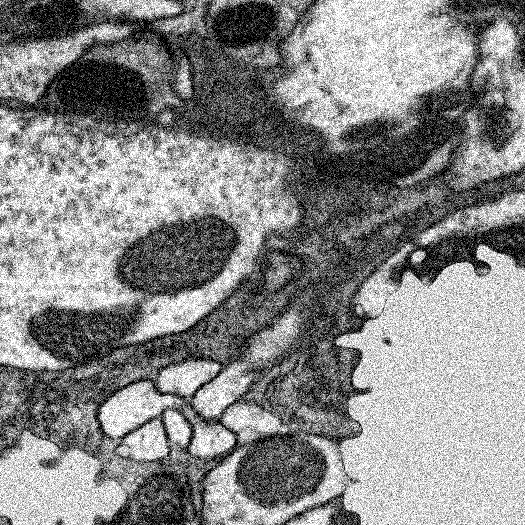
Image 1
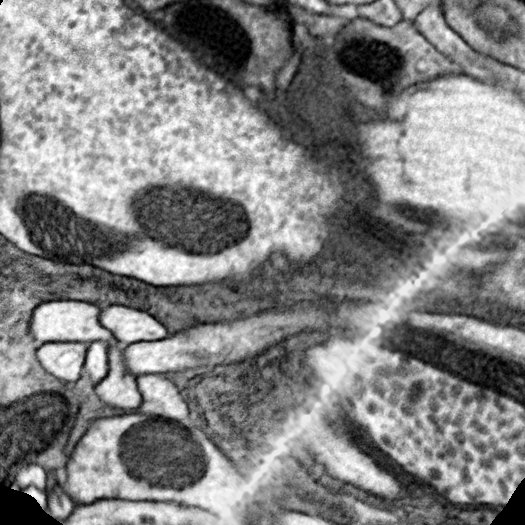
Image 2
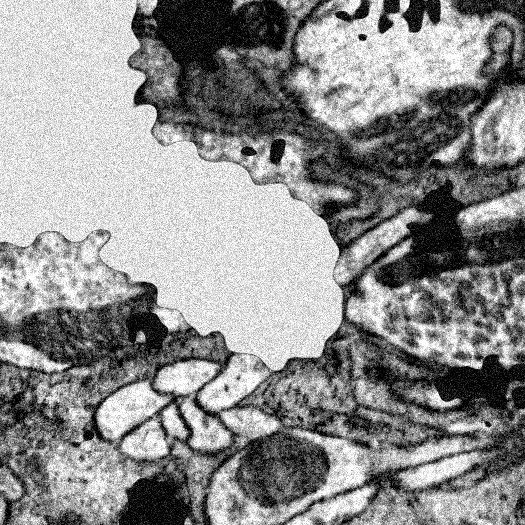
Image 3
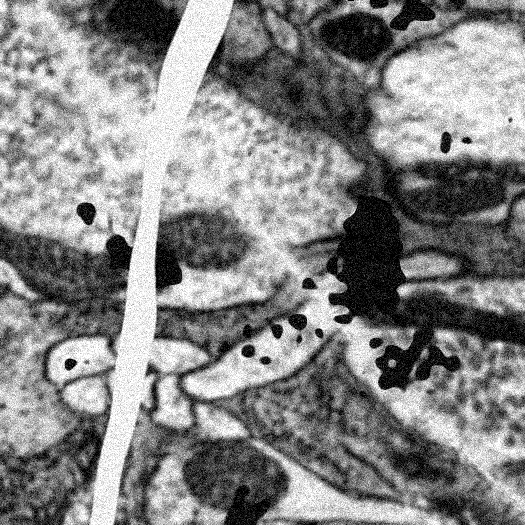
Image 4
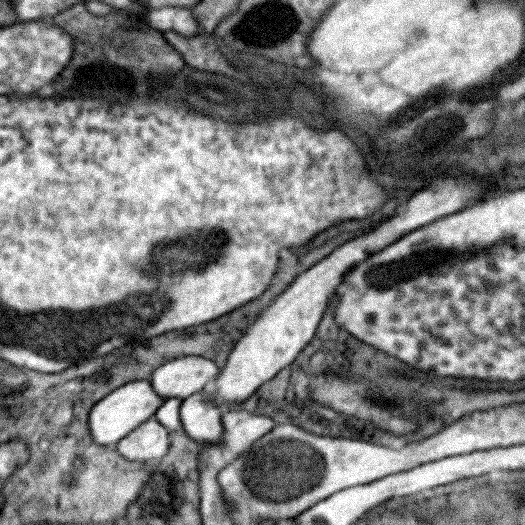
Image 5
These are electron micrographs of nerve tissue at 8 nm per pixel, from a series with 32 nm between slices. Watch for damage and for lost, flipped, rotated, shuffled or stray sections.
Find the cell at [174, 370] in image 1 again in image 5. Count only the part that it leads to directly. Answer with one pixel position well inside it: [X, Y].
[183, 377]

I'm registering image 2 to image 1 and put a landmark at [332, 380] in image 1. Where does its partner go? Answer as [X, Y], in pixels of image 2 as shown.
[254, 405]

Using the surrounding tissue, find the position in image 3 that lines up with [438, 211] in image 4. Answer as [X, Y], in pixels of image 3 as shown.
[411, 159]

